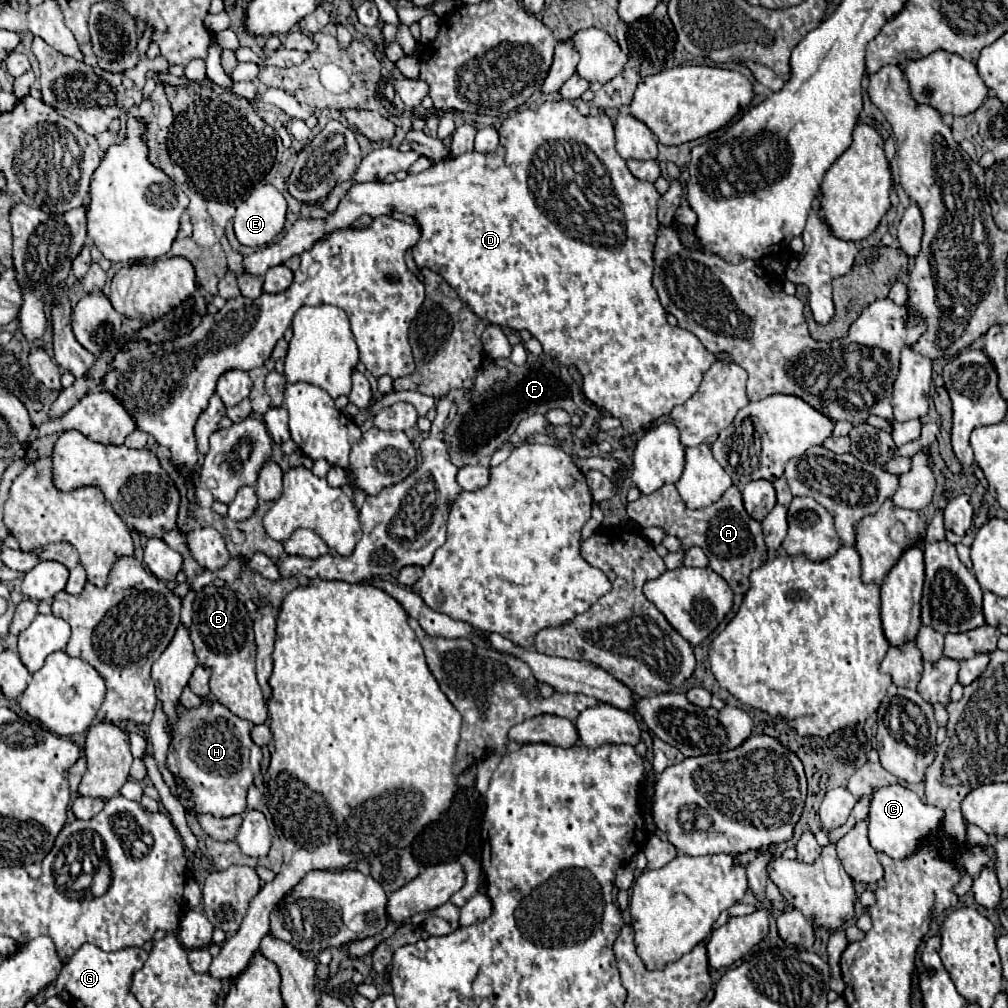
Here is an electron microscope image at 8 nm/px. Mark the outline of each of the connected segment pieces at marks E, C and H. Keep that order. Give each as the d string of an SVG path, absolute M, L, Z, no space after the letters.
M271 184L255 185L251 196L236 208L235 236L243 246L267 246L285 226L287 202Z
M893 784L885 788L875 788L871 792L869 804L869 842L877 852L885 852L891 858L905 858L917 850L921 840L937 830L943 812L935 806L923 804L915 792L905 786Z
M217 700L203 702L195 710L179 706L179 722L171 736L167 768L181 776L193 792L191 800L181 800L187 810L209 812L217 818L245 812L247 788L255 778L251 768L251 752L255 748L249 736L251 726L251 722L241 720Z

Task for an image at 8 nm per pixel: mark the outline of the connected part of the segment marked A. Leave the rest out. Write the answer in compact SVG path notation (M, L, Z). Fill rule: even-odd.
M665 484L659 490L655 490L653 494L641 496L639 500L629 502L627 516L641 528L659 526L659 528L663 528L663 532L667 536L679 538L681 550L665 556L667 570L679 568L685 554L693 546L699 546L699 548L703 548L705 556L709 558L709 568L713 572L717 572L719 576L723 576L735 594L747 594L747 590L751 588L749 574L767 562L767 546L763 540L761 522L757 522L755 518L751 518L745 512L741 492L735 484L717 502L713 502L711 506L701 508L701 510L689 510L683 504L683 500L679 498L675 484Z

